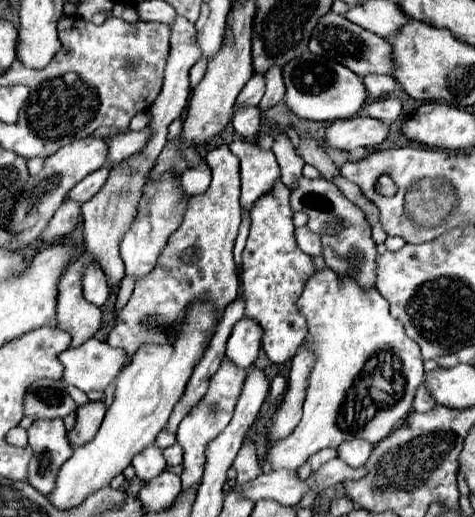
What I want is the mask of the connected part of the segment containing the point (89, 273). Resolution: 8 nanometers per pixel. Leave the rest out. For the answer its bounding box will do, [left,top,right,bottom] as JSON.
[82,265,110,305]

